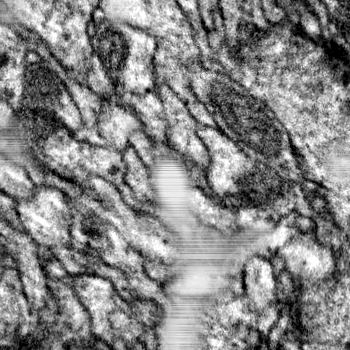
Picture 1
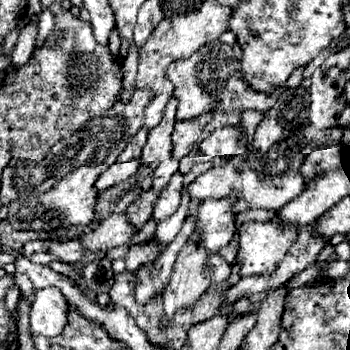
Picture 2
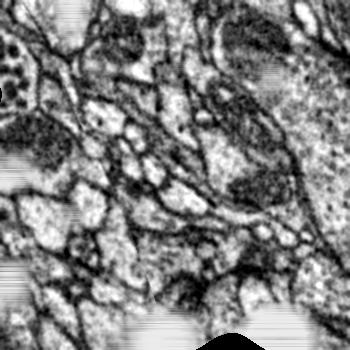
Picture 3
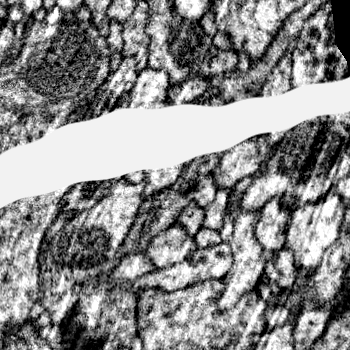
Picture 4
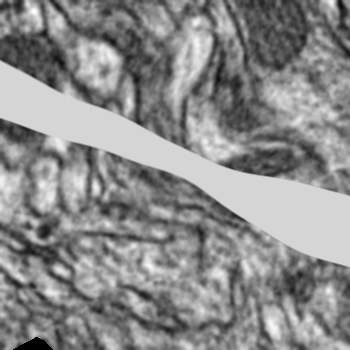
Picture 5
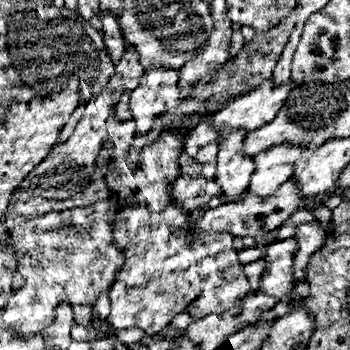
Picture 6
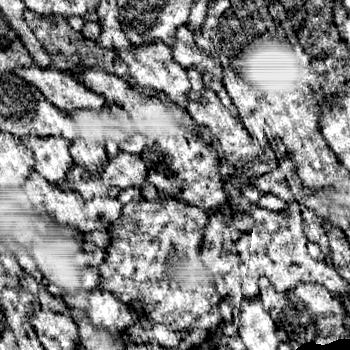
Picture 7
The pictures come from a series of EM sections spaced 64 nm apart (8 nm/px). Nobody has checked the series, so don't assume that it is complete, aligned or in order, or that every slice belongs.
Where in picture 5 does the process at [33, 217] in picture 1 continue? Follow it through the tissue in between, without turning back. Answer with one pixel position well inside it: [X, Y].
[5, 193]

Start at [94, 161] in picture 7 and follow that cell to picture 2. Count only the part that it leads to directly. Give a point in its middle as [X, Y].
[190, 280]

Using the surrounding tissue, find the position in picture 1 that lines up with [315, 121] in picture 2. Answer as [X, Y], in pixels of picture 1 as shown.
[18, 94]

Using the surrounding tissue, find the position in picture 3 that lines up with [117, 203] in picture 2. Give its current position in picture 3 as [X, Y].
[186, 175]

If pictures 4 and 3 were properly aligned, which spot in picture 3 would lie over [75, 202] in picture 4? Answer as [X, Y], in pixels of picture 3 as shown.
[260, 139]

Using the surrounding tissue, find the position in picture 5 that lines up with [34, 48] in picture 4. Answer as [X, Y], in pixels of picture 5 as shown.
[297, 0]

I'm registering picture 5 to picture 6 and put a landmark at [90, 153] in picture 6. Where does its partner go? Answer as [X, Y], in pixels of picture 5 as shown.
[212, 153]

